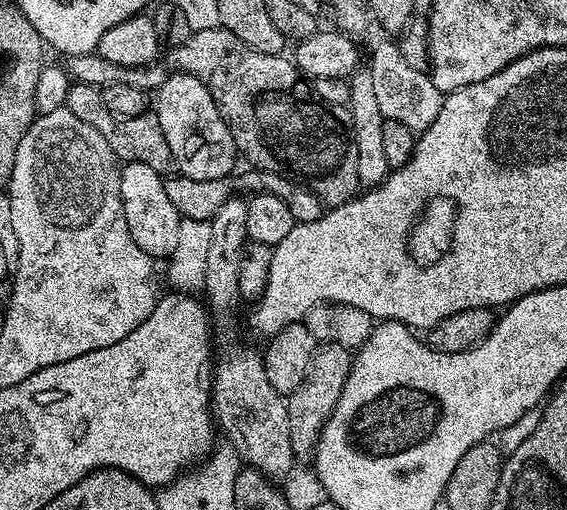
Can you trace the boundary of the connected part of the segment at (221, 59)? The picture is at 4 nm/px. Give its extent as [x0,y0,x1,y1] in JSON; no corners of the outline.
[66,26,361,209]

